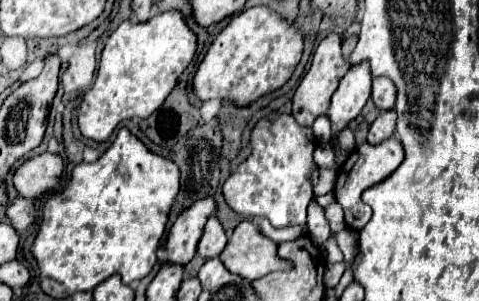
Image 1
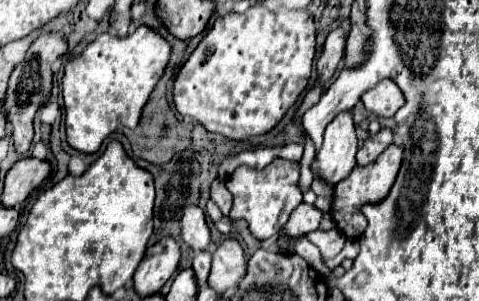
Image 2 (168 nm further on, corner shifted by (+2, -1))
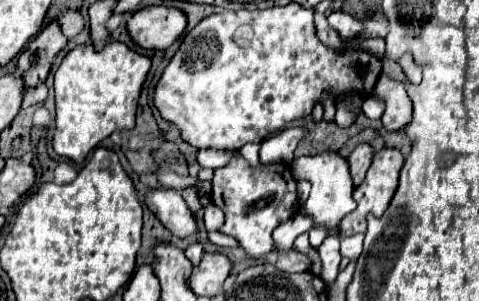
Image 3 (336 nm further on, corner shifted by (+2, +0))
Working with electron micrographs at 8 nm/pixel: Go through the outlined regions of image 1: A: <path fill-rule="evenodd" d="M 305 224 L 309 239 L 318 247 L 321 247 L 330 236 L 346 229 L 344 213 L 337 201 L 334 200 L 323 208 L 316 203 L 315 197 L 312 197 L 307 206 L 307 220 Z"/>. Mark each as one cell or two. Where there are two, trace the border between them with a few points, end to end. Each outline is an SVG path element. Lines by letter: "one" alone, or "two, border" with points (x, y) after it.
A: two, border (324, 208), (324, 218), (333, 234)

